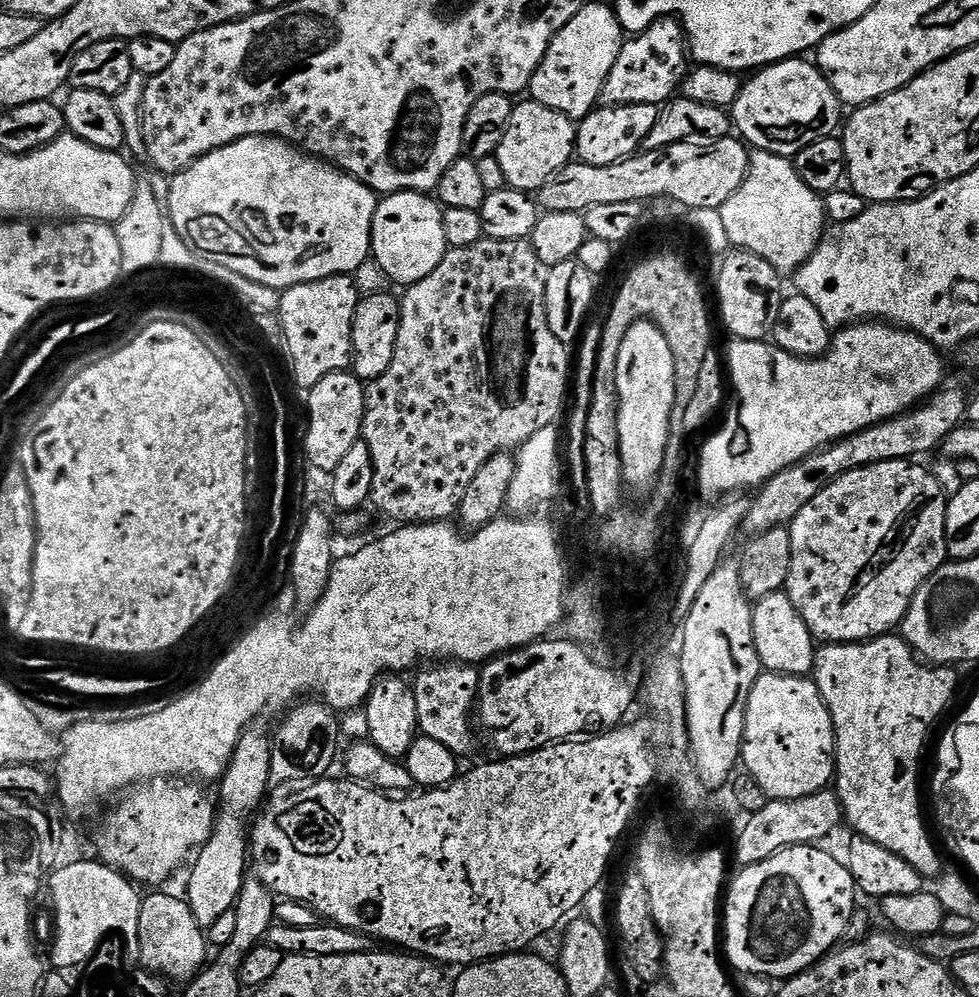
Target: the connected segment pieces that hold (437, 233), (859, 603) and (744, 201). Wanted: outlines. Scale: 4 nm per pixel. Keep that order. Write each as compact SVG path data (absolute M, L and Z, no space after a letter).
M394 192L385 195L376 205L374 222L372 223L372 256L382 266L382 270L388 275L389 281L396 280L401 286L416 284L426 274L442 262L442 258L450 251L446 242L446 233L442 230L442 218L444 213L441 205L431 195L423 192Z
M891 460L890 462L878 462L858 470L850 470L842 474L814 502L808 503L794 518L790 525L792 534L792 561L790 562L790 574L786 591L790 602L794 602L794 610L802 614L802 622L812 631L813 637L821 645L825 644L863 644L865 640L875 640L878 636L887 636L895 633L903 625L904 615L921 586L923 586L933 574L948 560L946 550L946 510L949 497L942 490L942 486L936 481L935 475L923 468L923 463L912 460Z
M759 150L753 151L748 158L748 173L742 186L730 198L726 198L723 207L722 226L726 226L727 243L733 249L753 252L758 258L766 258L781 274L795 273L814 254L814 250L826 231L826 217L821 193L810 190L794 170L791 159L778 154Z

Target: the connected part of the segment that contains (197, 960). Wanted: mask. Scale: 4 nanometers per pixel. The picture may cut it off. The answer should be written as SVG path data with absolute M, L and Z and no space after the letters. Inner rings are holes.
M156 890L153 896L145 895L138 914L139 967L160 978L191 981L200 975L209 959L210 945L205 929L194 918L187 899L167 896Z

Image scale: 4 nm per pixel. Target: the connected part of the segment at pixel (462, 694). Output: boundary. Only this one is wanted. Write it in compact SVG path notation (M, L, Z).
M436 662L421 667L416 674L411 685L414 706L418 706L417 729L423 735L434 738L434 742L442 742L442 746L446 746L446 750L453 752L457 758L470 755L476 748L474 705L480 694L479 671L470 664Z

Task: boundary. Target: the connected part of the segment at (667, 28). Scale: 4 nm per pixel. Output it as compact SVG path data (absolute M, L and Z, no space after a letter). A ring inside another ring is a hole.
M665 18L656 20L645 30L625 39L618 54L618 62L610 69L610 78L602 86L600 104L605 108L614 106L634 106L635 104L654 104L663 106L681 91L685 76L690 71L690 53L684 35L684 26L679 19Z

